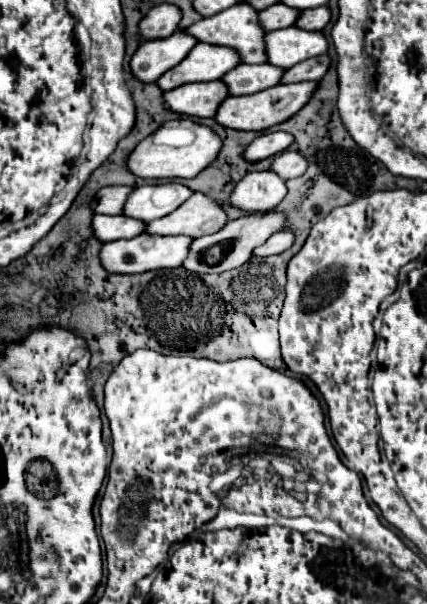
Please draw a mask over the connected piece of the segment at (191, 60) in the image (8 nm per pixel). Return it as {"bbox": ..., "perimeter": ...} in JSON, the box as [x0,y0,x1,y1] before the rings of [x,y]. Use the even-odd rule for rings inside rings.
{"bbox":[157,43,239,91],"perimeter":[[[199,43],[187,53],[181,63],[177,63],[173,69],[169,69],[169,73],[163,73],[163,77],[157,79],[157,87],[161,91],[171,91],[185,83],[217,81],[239,63],[239,53],[235,53],[233,49]]]}

